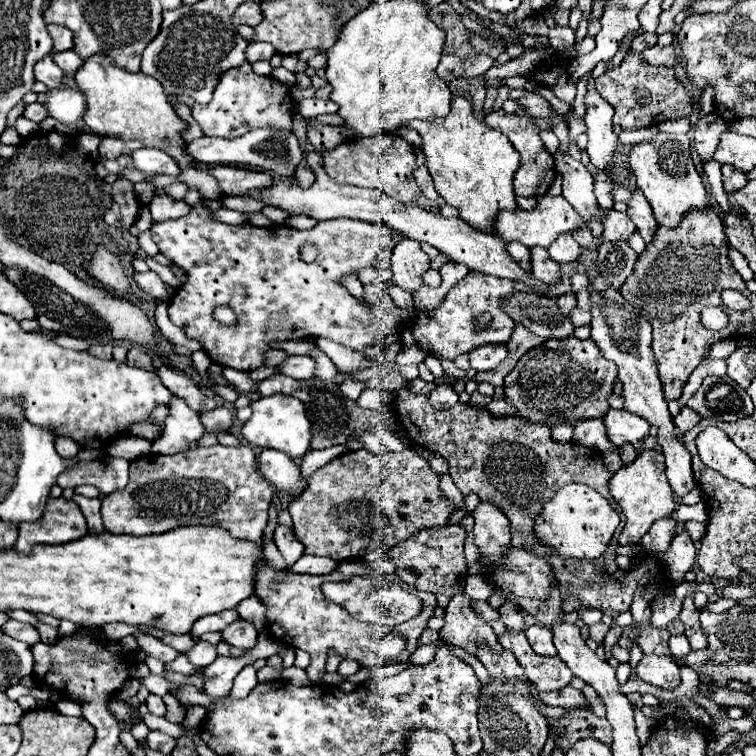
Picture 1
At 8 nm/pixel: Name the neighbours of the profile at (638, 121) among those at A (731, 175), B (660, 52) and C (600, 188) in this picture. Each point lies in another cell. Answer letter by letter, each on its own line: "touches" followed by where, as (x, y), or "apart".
A: apart
B: touches (653, 63)
C: apart

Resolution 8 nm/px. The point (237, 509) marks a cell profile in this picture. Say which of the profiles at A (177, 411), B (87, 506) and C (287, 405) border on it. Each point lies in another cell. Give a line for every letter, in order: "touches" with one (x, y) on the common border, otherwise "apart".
A: touches (169, 454)
B: touches (101, 517)
C: touches (249, 445)

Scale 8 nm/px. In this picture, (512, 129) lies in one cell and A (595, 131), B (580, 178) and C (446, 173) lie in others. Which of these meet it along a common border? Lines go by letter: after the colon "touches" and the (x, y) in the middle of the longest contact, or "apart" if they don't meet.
A: apart
B: touches (554, 164)
C: touches (514, 149)

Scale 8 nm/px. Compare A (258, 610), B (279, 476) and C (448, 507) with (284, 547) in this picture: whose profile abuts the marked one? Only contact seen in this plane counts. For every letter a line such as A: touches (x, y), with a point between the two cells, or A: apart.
A: apart
B: apart
C: touches (298, 539)

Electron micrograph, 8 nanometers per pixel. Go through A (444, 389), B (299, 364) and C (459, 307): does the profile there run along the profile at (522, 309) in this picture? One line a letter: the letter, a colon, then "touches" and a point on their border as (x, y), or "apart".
A: apart
B: apart
C: touches (504, 308)

